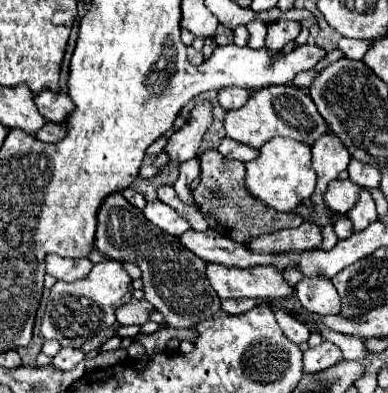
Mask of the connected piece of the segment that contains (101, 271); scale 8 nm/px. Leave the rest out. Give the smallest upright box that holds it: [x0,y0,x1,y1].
[40,260,132,348]

